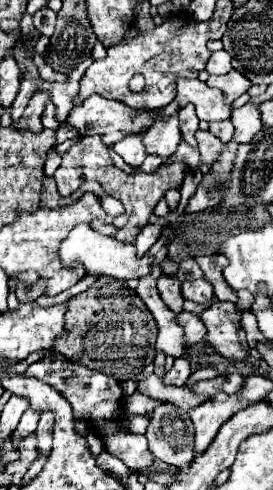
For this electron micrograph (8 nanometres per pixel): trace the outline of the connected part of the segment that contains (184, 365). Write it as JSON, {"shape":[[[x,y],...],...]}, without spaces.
{"shape":[[[178,357],[178,359],[174,361],[174,367],[164,375],[164,381],[166,381],[168,385],[184,385],[186,379],[190,377],[190,373],[192,373],[190,361],[184,359],[184,357]]]}

